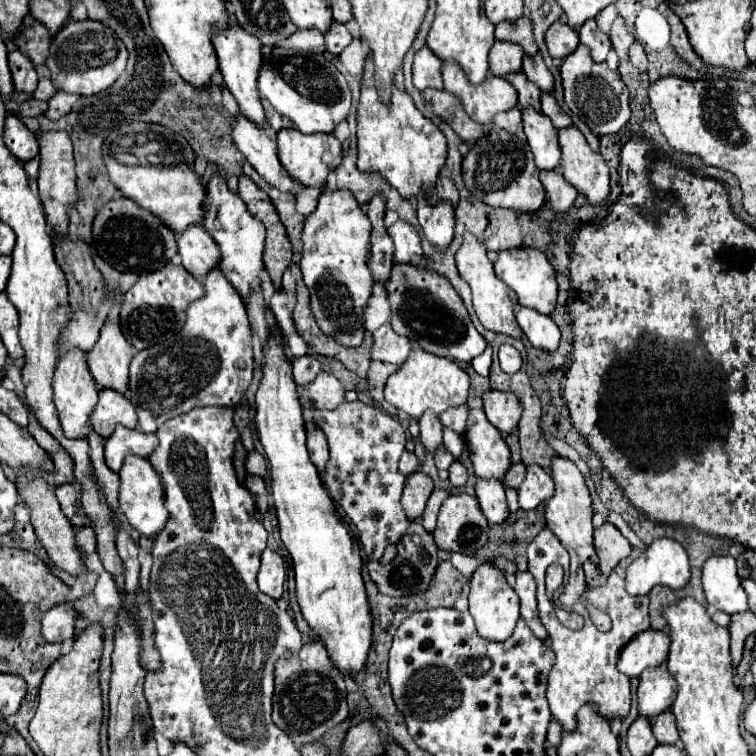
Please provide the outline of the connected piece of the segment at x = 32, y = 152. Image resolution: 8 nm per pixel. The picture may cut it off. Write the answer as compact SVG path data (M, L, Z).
M7 116L5 120L5 142L9 144L13 156L17 156L21 162L39 156L39 144L35 134L17 116Z

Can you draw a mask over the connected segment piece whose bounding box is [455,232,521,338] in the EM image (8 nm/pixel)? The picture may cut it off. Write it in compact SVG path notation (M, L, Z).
M465 232L463 234L463 244L461 248L457 250L455 254L455 260L457 260L457 270L459 270L459 276L471 286L473 290L473 308L475 308L475 314L479 318L479 322L487 328L487 330L493 330L493 332L499 332L499 334L507 334L511 338L521 338L521 328L519 324L515 322L515 304L517 304L517 296L515 292L505 284L501 282L495 272L493 272L493 264L489 262L487 258L487 250L485 250L485 244L481 240L477 240L473 234Z

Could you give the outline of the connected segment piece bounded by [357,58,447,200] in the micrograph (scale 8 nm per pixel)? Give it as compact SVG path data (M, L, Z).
M367 58L361 100L357 106L357 168L363 174L377 174L385 178L403 200L411 200L419 194L427 196L435 190L435 180L445 160L447 142L443 132L415 108L407 92L393 88L389 108L379 102L373 84L373 62Z

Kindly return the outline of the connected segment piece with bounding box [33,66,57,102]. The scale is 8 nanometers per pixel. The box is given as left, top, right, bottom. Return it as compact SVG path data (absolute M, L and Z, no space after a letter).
M37 66L37 74L39 74L39 86L37 86L37 90L33 92L33 96L37 98L37 100L51 100L51 96L57 92L57 88L53 86L53 82L51 82L51 76L49 76L49 70L45 68L45 66Z

